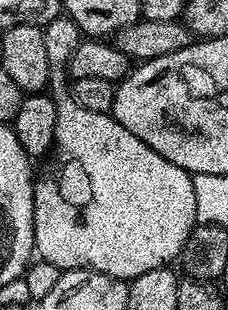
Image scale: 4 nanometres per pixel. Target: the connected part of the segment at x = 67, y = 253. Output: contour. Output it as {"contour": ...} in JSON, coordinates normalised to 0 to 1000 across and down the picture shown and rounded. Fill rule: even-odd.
{"contour":[[[268,326],[250,335],[228,513],[232,529],[202,545],[184,577],[175,568],[158,581],[145,610],[145,794],[158,819],[184,839],[263,861],[272,874],[382,868],[386,874],[469,881],[509,900],[561,906],[610,894],[610,881],[645,881],[658,868],[697,868],[754,852],[789,826],[825,758],[842,752],[864,719],[855,597],[846,594],[846,568],[825,552],[785,545],[785,532],[750,532],[750,519],[732,519],[732,506],[697,506],[697,494],[680,494],[680,481],[662,481],[662,468],[627,468],[627,455],[610,455],[610,442],[592,442],[592,429],[575,429],[575,416],[539,416],[539,403],[522,403],[522,390],[504,390],[491,368],[404,361],[399,352],[368,348],[364,339],[325,326],[298,326],[298,332]]]}

